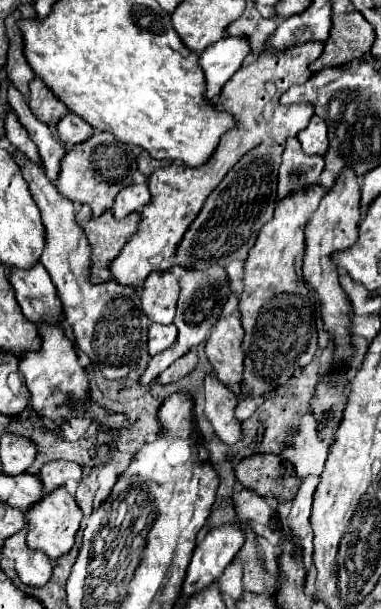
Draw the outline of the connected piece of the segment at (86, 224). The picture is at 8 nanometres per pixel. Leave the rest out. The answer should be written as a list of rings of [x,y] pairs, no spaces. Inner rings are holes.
[[[83,205],[77,213],[77,223],[91,245],[91,283],[103,283],[109,279],[107,263],[111,263],[129,235],[137,229],[139,213],[131,213],[127,219],[115,221],[113,213],[105,211],[101,217],[93,219],[91,209]]]

